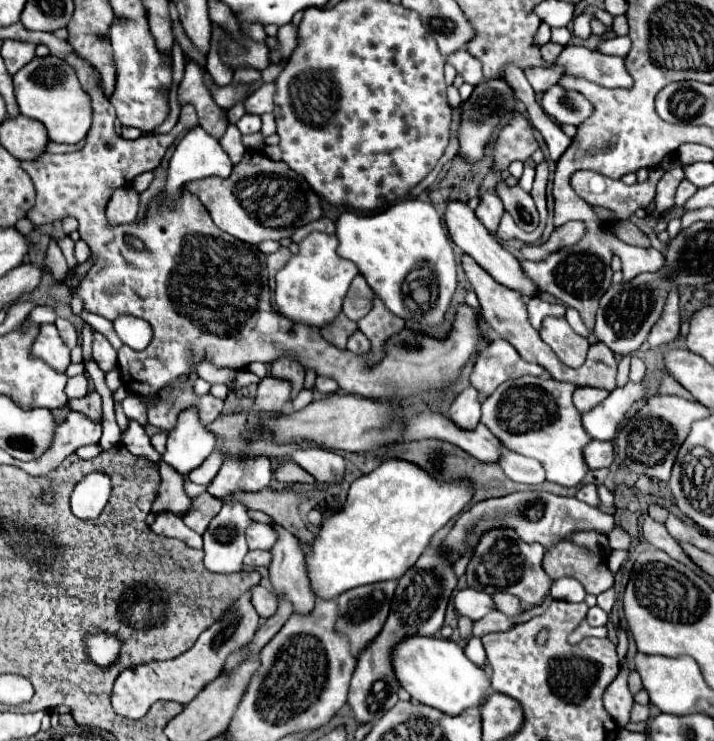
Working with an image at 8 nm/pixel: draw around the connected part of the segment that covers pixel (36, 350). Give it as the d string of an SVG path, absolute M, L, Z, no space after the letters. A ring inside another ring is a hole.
M42 324L40 334L32 346L32 354L56 368L56 372L64 372L70 364L70 348L58 336L54 324Z

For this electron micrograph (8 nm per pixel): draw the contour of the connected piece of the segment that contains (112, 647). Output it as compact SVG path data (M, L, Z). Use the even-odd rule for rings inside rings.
M106 632L88 634L84 638L84 644L86 644L86 654L100 668L110 668L112 664L116 664L120 658L120 652L122 652L120 640L114 634L106 634Z

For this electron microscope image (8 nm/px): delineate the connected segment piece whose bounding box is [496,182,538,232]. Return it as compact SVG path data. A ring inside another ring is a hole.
M504 182L498 184L498 196L504 202L506 212L514 218L514 222L526 230L532 232L538 226L538 210L534 206L534 200L528 192L524 192L520 186L508 188Z

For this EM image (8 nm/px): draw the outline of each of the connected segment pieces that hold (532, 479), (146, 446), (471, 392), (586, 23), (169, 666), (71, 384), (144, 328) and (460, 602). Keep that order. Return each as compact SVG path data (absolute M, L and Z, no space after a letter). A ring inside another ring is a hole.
M502 446L502 452L504 452L504 456L500 460L500 466L510 480L522 482L522 484L542 484L546 480L544 468L538 460L530 460L526 456L510 452L504 446Z
M130 420L130 426L128 430L122 434L122 442L128 442L128 450L134 454L134 456L146 456L150 462L154 462L156 466L160 464L162 456L152 448L150 444L150 438L148 434L144 432L144 428L136 422Z
M470 386L466 388L450 406L448 418L458 424L462 430L474 430L480 422L480 402L478 402L478 392Z
M586 12L586 14L580 14L574 18L574 34L580 36L580 38L588 38L590 36L590 22L594 20L596 16L592 12Z
M244 592L222 614L222 618L218 622L214 622L208 630L202 632L198 642L188 652L180 654L174 660L150 662L150 664L142 664L142 666L124 670L118 676L118 680L114 682L114 690L110 696L114 712L118 716L138 720L158 700L172 700L172 702L180 702L186 706L190 700L194 700L198 696L198 692L202 692L212 680L216 680L228 654L232 654L234 648L240 648L252 640L254 632L258 630L258 622L260 622L260 616L250 602L250 592Z
M84 374L68 378L68 384L66 384L68 398L84 398L86 394L88 394L88 378Z
M122 314L114 320L114 330L118 334L118 338L130 346L132 350L144 350L150 340L152 340L152 328L146 320L130 316L130 314Z
M472 588L460 590L454 596L454 610L458 616L466 616L472 622L478 622L480 618L484 618L488 612L494 610L492 598L486 592L478 592Z

